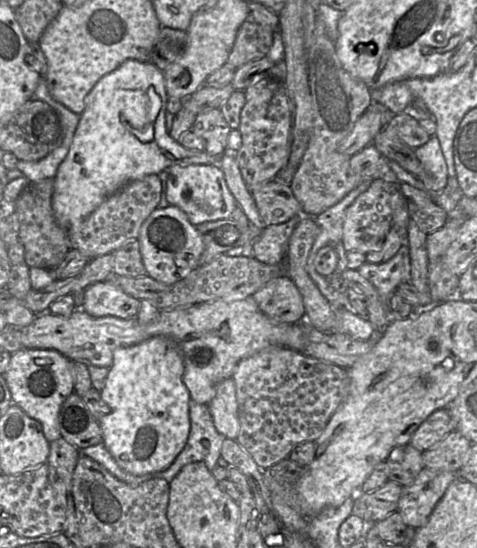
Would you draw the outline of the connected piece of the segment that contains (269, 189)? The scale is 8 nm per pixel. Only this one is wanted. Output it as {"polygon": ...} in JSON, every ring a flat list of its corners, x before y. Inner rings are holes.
{"polygon":[[270,181,251,191,264,227,284,223,298,214,301,206,289,185]]}

